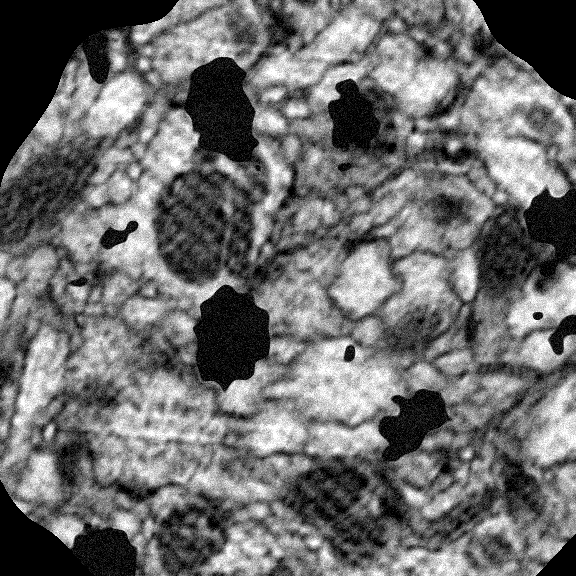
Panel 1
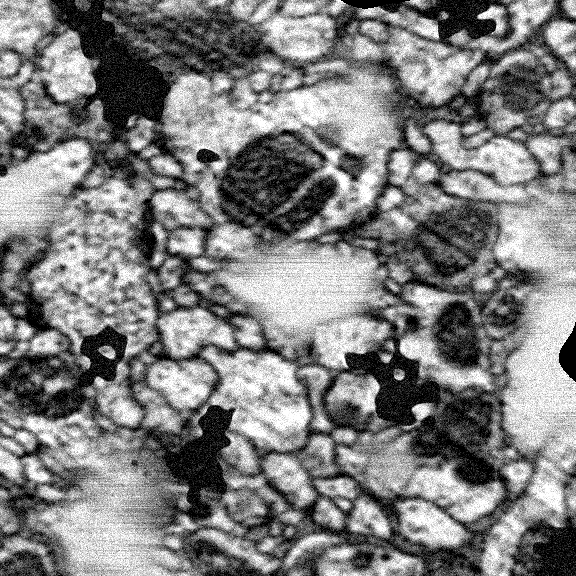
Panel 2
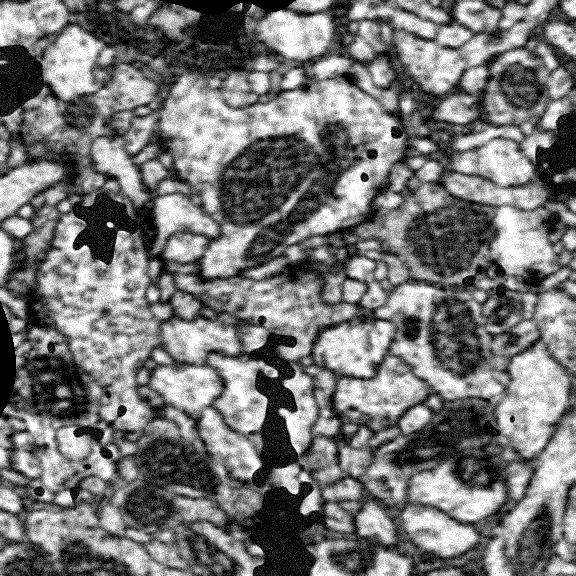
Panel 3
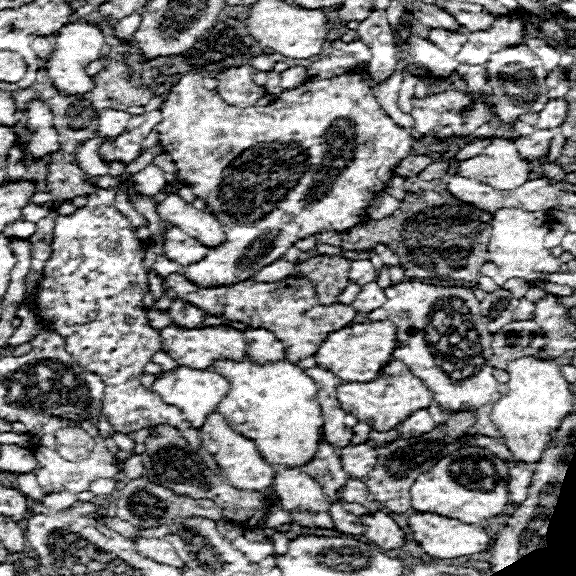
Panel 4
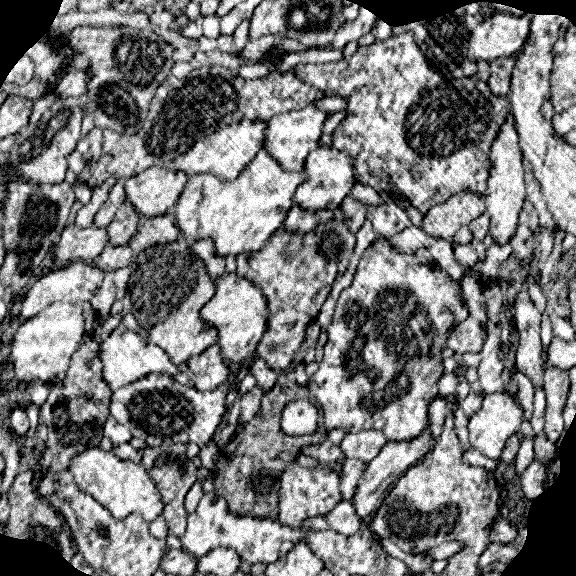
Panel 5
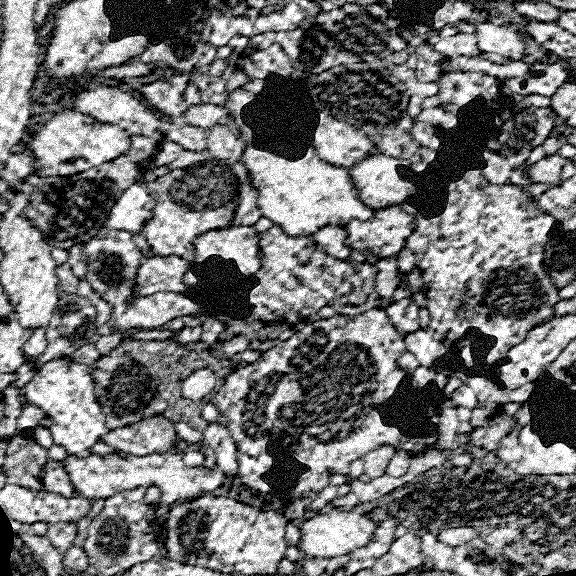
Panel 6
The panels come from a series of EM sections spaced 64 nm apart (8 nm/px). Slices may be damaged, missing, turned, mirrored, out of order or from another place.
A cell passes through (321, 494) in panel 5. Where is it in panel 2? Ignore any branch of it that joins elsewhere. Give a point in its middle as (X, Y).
(468, 185)

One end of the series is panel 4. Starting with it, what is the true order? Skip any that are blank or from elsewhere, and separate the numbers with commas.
4, 3, 2, 1, 6, 5

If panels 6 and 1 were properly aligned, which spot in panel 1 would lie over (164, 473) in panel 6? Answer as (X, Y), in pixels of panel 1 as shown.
(296, 66)

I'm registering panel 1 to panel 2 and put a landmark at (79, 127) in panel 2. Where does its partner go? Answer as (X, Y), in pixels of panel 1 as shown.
(28, 330)

